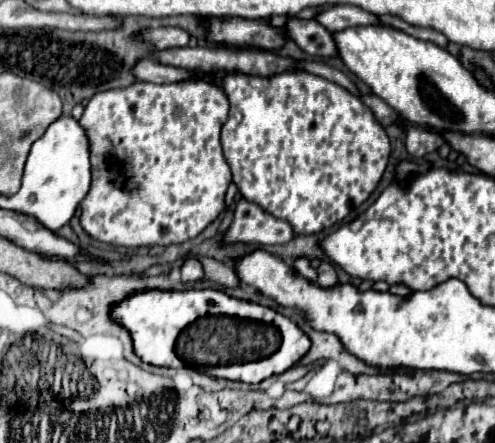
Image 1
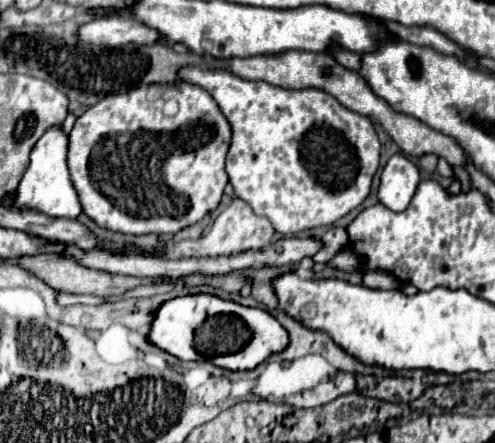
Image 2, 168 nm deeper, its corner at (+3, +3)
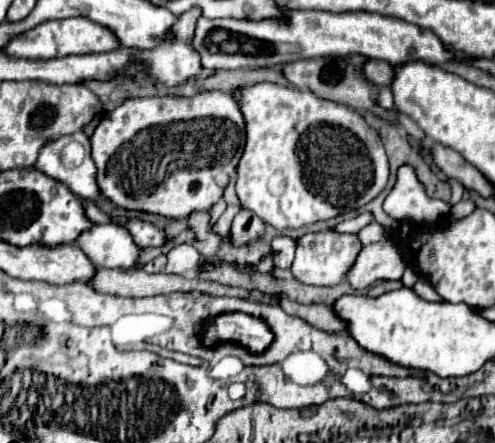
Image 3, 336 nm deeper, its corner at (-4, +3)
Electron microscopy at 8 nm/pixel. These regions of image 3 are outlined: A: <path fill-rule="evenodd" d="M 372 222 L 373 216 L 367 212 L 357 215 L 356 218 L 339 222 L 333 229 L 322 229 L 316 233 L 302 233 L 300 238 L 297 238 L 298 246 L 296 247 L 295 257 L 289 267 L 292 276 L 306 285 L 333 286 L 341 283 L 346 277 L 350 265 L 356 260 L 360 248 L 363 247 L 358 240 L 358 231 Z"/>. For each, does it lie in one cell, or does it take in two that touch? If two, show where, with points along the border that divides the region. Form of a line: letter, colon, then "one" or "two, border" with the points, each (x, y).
A: two, border (329, 230), (343, 233), (356, 234)

